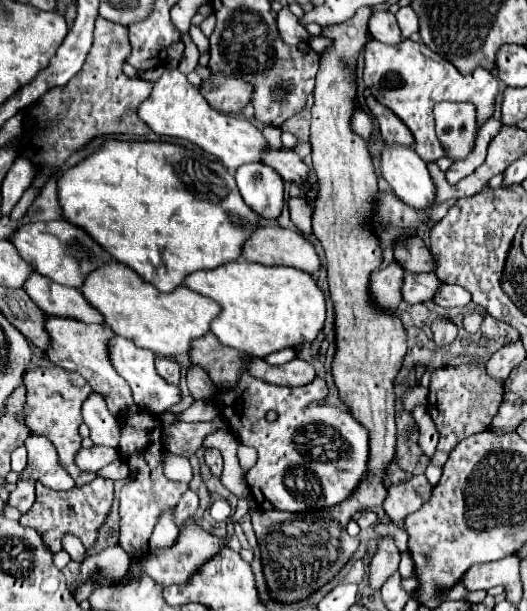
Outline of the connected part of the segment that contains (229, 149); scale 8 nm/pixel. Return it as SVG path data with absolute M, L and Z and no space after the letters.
M165 69L165 73L155 81L153 93L139 107L139 117L161 137L187 139L199 145L205 153L215 155L227 169L237 169L243 163L261 161L263 151L269 143L261 135L261 129L243 117L221 115L203 99L203 95L187 81L179 69Z

